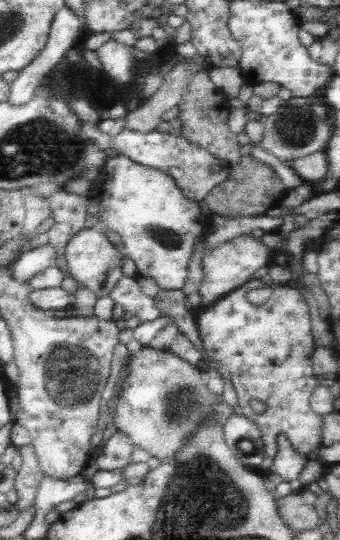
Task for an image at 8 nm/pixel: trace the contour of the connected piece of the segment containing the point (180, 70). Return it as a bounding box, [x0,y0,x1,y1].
[123,53,203,132]

